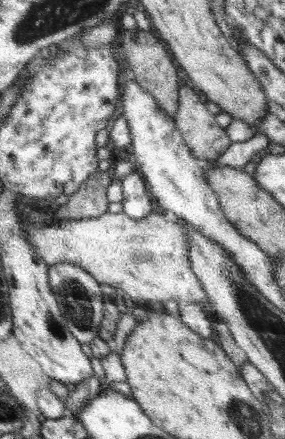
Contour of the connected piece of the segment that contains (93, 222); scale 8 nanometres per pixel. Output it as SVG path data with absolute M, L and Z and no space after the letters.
M21 209L19 212L29 242L48 266L71 262L89 272L99 284L121 288L135 304L151 300L183 300L201 305L205 313L215 318L216 308L209 302L208 292L192 270L185 228L165 219L163 214L153 212L148 218L137 221L128 218L123 212L108 212L98 218L68 220L36 227L28 219L26 211Z

